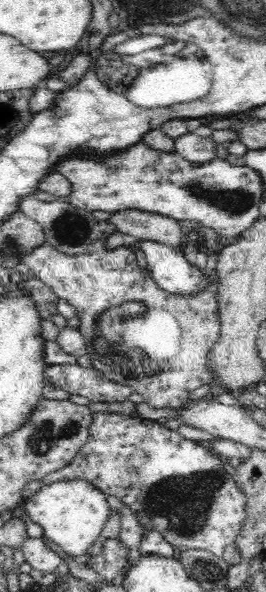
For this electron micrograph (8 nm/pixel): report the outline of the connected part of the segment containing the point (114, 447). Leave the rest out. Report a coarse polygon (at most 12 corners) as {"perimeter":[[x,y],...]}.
{"perimeter":[[94,413],[42,485],[87,481],[144,534],[230,566],[245,494],[215,453]]}

